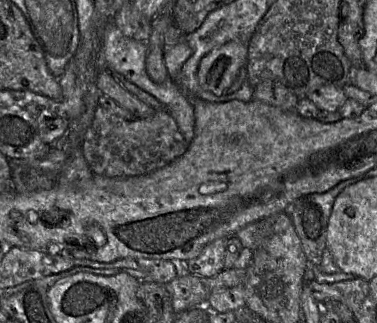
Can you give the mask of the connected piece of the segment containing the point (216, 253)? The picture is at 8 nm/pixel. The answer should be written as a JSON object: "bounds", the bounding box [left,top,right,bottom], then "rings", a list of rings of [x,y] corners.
{"bounds":[185,238,227,277],"rings":[[[219,238],[207,244],[194,259],[185,262],[186,270],[203,277],[213,277],[224,269],[224,250],[227,238]]]}

